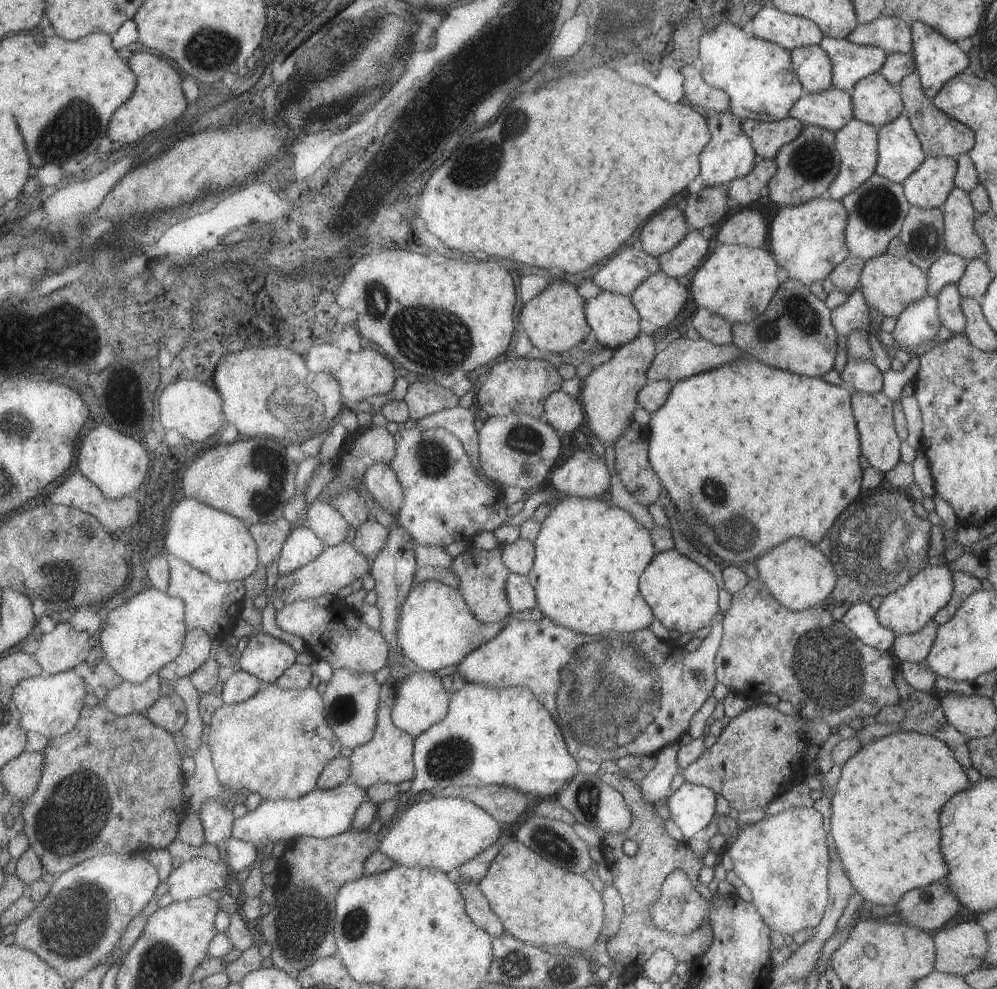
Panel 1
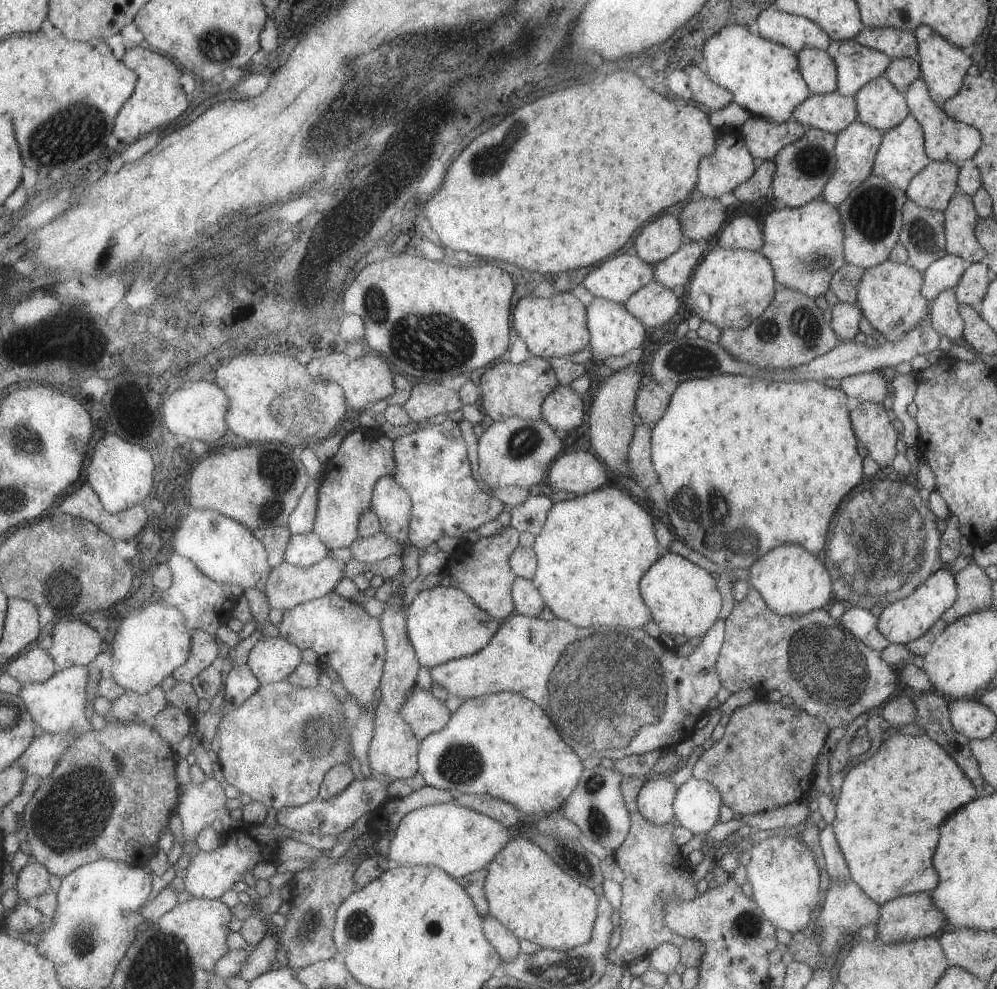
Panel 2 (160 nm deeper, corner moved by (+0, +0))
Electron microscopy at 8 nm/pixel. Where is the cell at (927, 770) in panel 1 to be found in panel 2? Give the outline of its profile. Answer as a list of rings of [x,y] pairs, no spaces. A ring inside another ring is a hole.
[[[926,734],[920,736],[899,735],[883,736],[878,750],[864,762],[860,762],[851,768],[847,768],[841,774],[838,783],[838,796],[834,803],[835,815],[832,820],[832,829],[842,852],[845,864],[848,868],[850,879],[871,899],[874,903],[882,905],[888,900],[897,898],[901,895],[910,895],[913,893],[931,892],[938,883],[938,876],[932,865],[931,856],[935,852],[935,844],[939,838],[939,826],[941,822],[953,812],[960,809],[964,804],[979,798],[980,794],[971,784],[971,781],[961,772],[957,763],[936,743],[933,742]]]

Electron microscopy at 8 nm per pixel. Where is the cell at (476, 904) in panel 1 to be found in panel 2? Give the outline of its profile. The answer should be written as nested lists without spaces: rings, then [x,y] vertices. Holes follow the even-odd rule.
[[[490,914],[481,918],[485,938],[500,956],[500,960],[505,963],[512,961],[520,953],[518,938],[515,938],[507,928],[491,917]]]

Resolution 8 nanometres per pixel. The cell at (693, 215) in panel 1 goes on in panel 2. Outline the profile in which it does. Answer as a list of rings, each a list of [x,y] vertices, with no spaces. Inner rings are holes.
[[[702,197],[696,202],[689,201],[681,210],[678,221],[686,240],[703,245],[715,236],[725,218],[725,208],[717,199]]]

